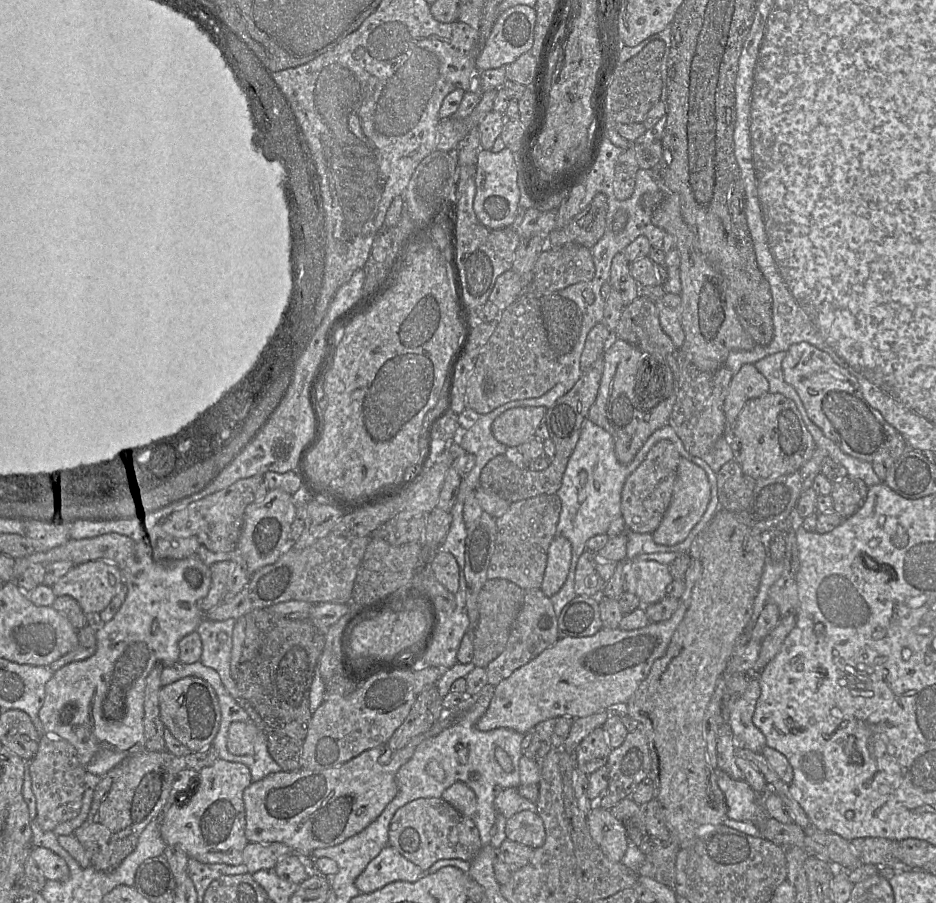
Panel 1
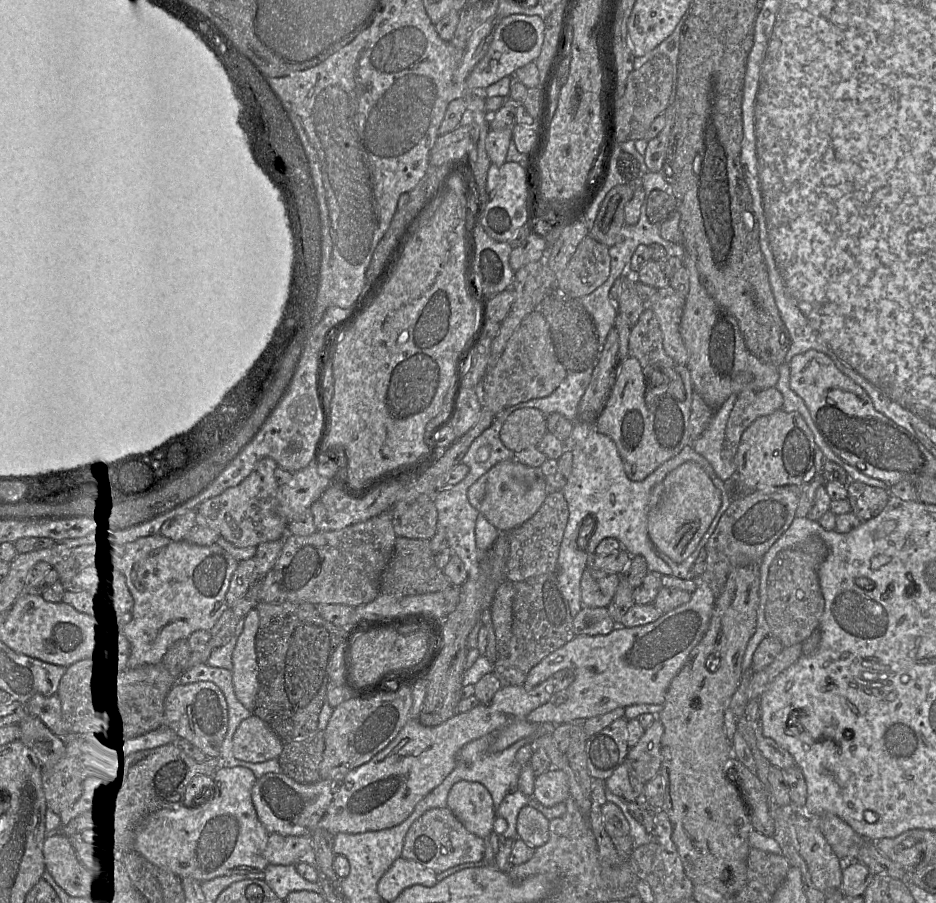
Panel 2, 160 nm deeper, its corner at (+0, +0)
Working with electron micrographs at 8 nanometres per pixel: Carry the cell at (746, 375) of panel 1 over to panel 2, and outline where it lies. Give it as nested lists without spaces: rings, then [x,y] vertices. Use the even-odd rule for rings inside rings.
[[[777,388],[745,390],[736,396],[727,422],[722,457],[734,461],[743,432],[759,417],[782,409],[783,396]]]

